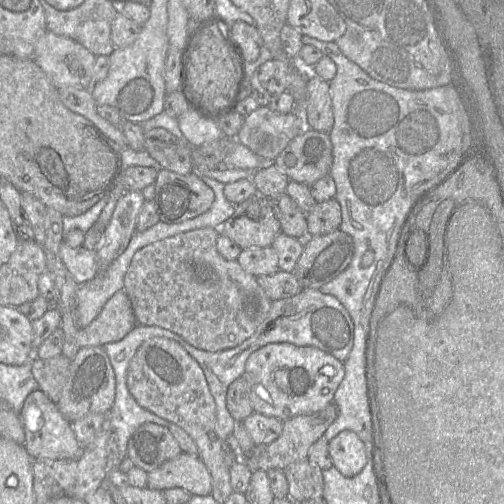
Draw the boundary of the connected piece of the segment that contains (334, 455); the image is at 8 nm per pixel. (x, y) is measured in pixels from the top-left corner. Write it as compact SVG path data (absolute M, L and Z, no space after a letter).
M341 431L329 441L328 449L333 466L344 477L353 478L366 466L365 444L353 431Z

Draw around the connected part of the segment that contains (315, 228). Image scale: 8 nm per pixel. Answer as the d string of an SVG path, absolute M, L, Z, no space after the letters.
M335 198L317 202L307 214L307 235L328 234L340 228L342 221L341 206Z

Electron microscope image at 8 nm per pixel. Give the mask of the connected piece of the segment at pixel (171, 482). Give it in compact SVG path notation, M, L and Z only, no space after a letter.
M181 453L149 472L147 487L158 491L181 488L192 496L208 496L212 492L212 479L198 455Z

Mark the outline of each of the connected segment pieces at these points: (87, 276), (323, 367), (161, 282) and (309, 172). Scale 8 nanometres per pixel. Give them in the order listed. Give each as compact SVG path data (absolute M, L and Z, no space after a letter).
M64 242L60 245L60 257L78 284L83 284L99 273L97 251L91 251L83 246L71 248Z
M291 343L261 347L249 356L244 371L254 412L281 421L313 414L332 404L344 376L344 362L316 347Z
M212 227L194 229L151 243L135 253L124 278L123 291L126 292L131 301L131 305L139 325L157 326L169 330L182 337L187 343L195 348L208 352L218 352L234 348L242 344L255 333L257 328L266 318L270 310L272 300L269 299L262 287L259 285L256 276L246 272L237 260L227 260L218 252L217 238L219 234L220 230Z
M311 128L293 138L273 161L290 180L310 187L330 173L332 162L329 134Z

